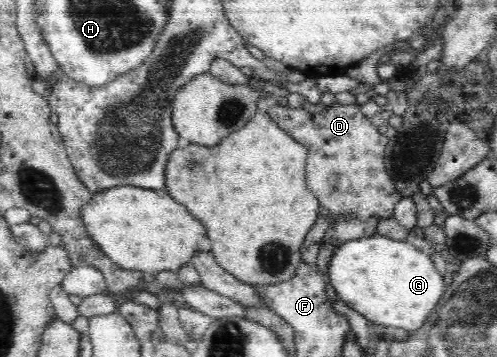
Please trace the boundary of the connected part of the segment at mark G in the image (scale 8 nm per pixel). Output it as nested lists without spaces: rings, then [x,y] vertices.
[[[380,234],[350,240],[338,245],[328,265],[328,280],[345,304],[362,314],[371,325],[382,324],[405,330],[417,331],[423,326],[431,311],[439,304],[441,296],[446,291],[443,278],[435,270],[431,257],[419,252],[409,242],[399,242],[392,237]]]

